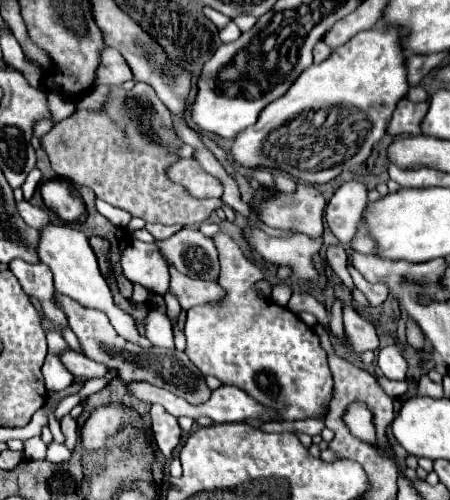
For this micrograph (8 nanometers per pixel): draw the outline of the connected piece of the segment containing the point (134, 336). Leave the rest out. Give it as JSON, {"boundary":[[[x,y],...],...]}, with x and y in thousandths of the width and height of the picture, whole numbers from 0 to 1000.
{"boundary":[[[111,450],[111,454],[93,454],[89,458],[89,478],[84,478],[84,514],[93,526],[102,526],[116,546],[120,546],[120,574],[129,586],[151,590],[160,598],[169,598],[178,610],[187,614],[204,614],[204,618],[222,618],[240,630],[249,654],[258,654],[262,670],[271,670],[276,678],[311,690],[311,694],[333,694],[333,686],[311,674],[298,638],[271,622],[267,614],[253,610],[249,602],[249,586],[244,574],[236,570],[236,558],[222,550],[218,538],[218,522],[213,510],[204,502],[204,494],[191,486],[191,470],[151,454],[151,450]]]}

